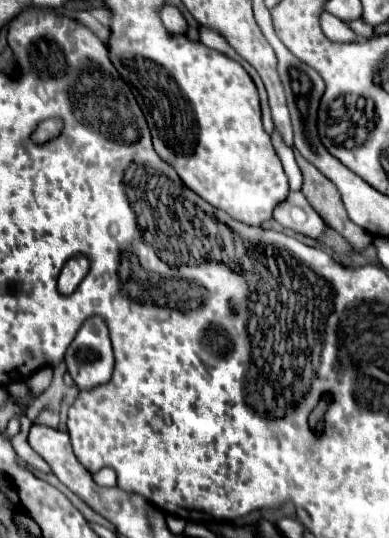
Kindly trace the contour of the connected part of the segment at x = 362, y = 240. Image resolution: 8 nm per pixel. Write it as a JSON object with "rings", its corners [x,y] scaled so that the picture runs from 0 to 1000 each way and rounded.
{"rings":[[[758,279],[758,294],[763,305],[779,320],[779,349],[774,357],[784,361],[784,368],[815,387],[815,394],[851,416],[851,424],[861,424],[877,439],[887,439],[902,457],[913,465],[928,465],[938,457],[954,454],[954,435],[938,431],[933,424],[923,424],[918,416],[907,416],[882,387],[871,353],[851,342],[851,335],[841,335],[799,301],[789,301],[763,279]]]}

